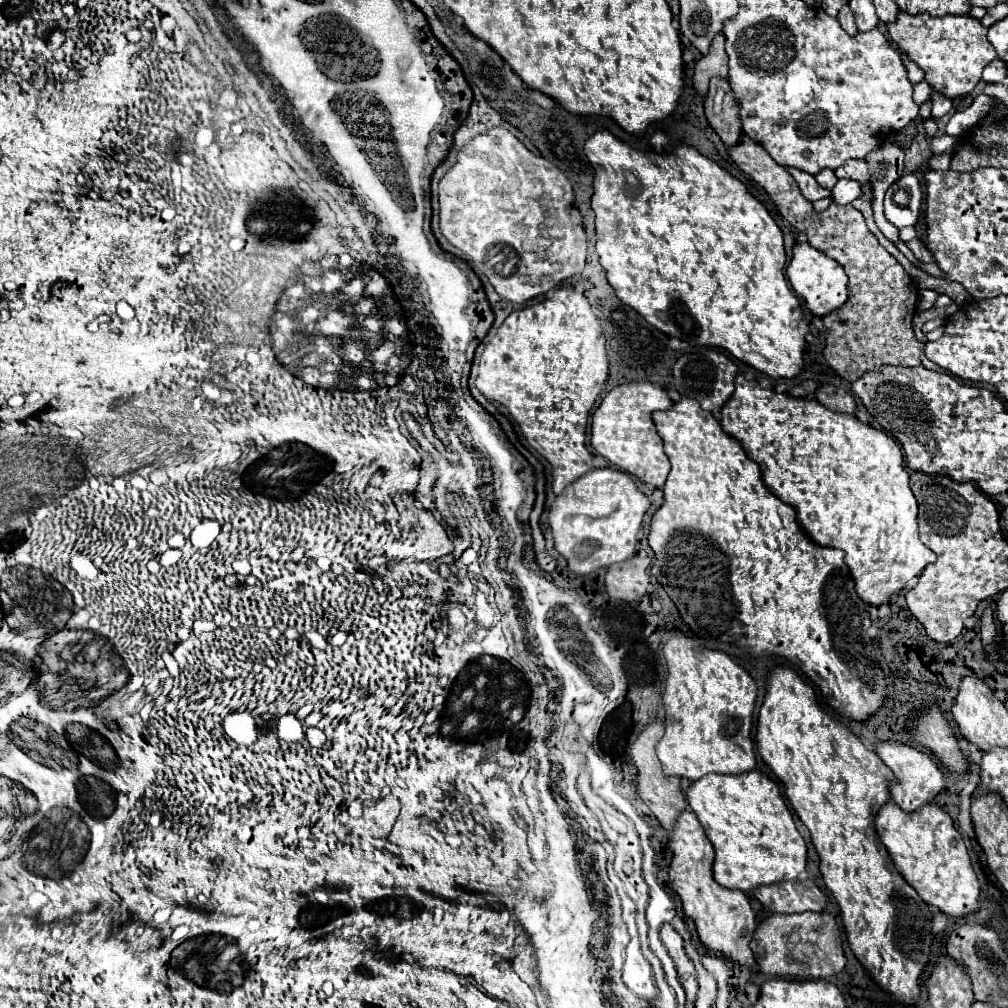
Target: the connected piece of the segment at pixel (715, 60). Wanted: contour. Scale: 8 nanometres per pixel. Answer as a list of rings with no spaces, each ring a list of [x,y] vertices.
[[[716,34],[706,56],[702,56],[694,68],[694,88],[700,96],[706,96],[712,76],[728,76],[728,58],[724,50],[724,34]]]

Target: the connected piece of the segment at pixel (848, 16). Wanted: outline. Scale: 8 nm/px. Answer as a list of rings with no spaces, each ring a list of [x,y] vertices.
[[[848,4],[840,10],[840,14],[838,14],[838,22],[840,22],[840,24],[842,24],[842,28],[848,32],[848,36],[854,36],[856,26],[854,26],[854,16],[852,16],[852,12],[850,12],[850,6],[848,6]]]

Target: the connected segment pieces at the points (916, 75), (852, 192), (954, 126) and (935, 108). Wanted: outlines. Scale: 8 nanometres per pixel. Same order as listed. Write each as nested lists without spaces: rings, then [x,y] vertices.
[[[902,56],[902,64],[904,64],[904,68],[906,68],[906,72],[908,72],[908,80],[910,80],[912,84],[918,84],[918,82],[924,80],[924,70],[918,68],[918,66],[914,66],[914,62],[912,62],[910,58]]]
[[[838,180],[830,192],[832,192],[832,200],[836,204],[850,204],[852,200],[856,200],[862,194],[860,184],[856,180]]]
[[[984,94],[976,96],[974,102],[966,110],[956,112],[950,118],[950,122],[946,124],[946,134],[960,138],[962,134],[966,134],[970,128],[976,126],[976,122],[982,118],[982,114],[986,114],[986,110],[990,110],[990,106],[994,106],[994,102],[996,102],[996,98],[990,98]]]
[[[936,90],[930,92],[930,102],[932,102],[932,116],[934,118],[942,118],[942,116],[946,116],[952,110],[952,100],[944,98]]]

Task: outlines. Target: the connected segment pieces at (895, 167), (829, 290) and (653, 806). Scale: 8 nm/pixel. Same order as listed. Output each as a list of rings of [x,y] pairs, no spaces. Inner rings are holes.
[[[880,144],[870,154],[866,154],[868,172],[870,172],[870,186],[872,186],[872,210],[874,210],[874,222],[880,228],[880,232],[892,240],[898,242],[898,228],[890,226],[884,218],[882,210],[882,198],[884,192],[902,176],[904,172],[904,152],[896,144]]]
[[[808,242],[794,246],[794,256],[786,268],[786,276],[788,276],[790,286],[796,292],[796,296],[800,300],[804,300],[806,308],[818,318],[838,310],[848,298],[848,278],[846,278],[846,272],[842,270],[842,266],[838,266],[838,262],[834,262],[826,254],[814,250]]]
[[[654,718],[652,722],[646,724],[646,728],[642,730],[642,734],[638,736],[638,740],[630,746],[630,758],[638,770],[638,778],[636,778],[636,788],[638,788],[638,796],[642,798],[642,802],[650,808],[650,812],[658,818],[658,822],[666,828],[672,830],[678,814],[688,806],[684,792],[680,790],[680,778],[678,776],[666,776],[662,772],[662,766],[658,762],[658,756],[654,754],[654,742],[658,742],[658,738],[662,738],[662,730],[664,724]]]

